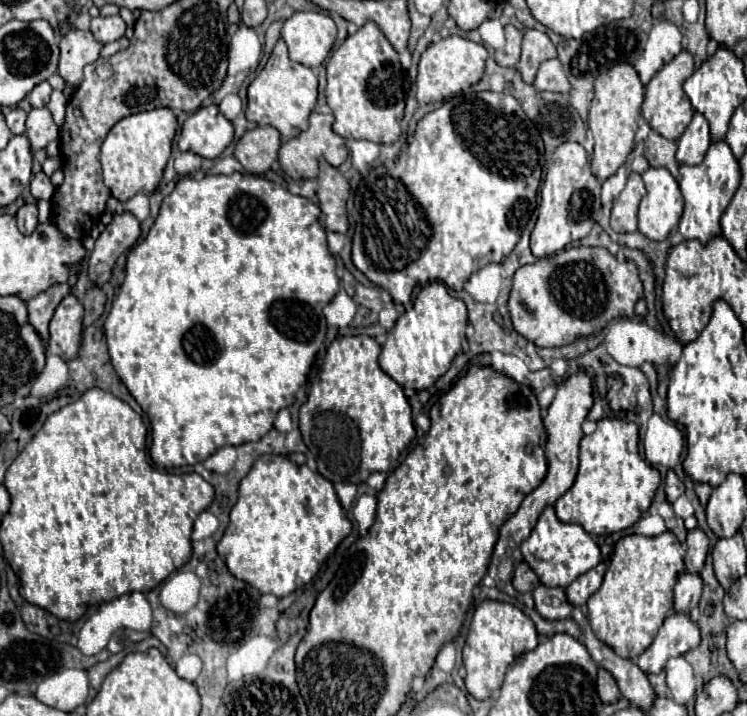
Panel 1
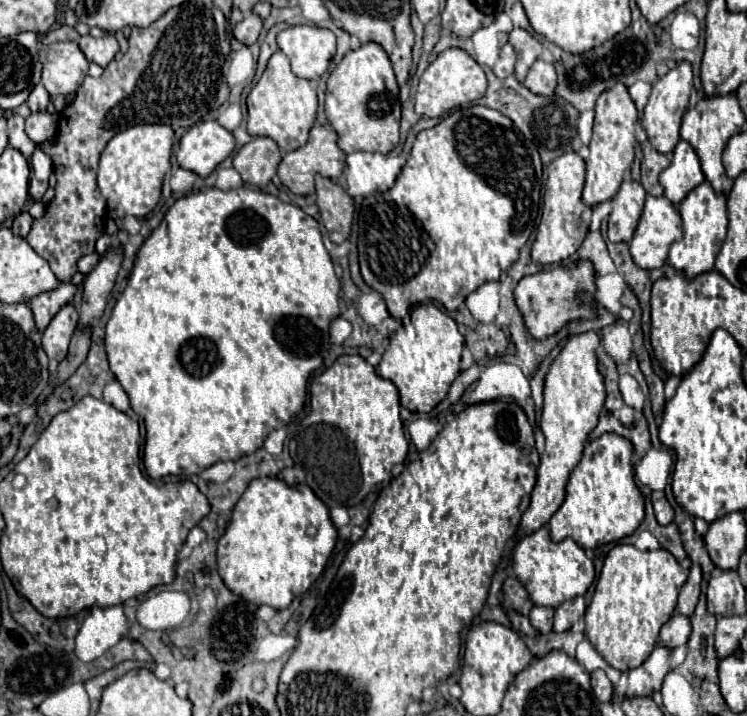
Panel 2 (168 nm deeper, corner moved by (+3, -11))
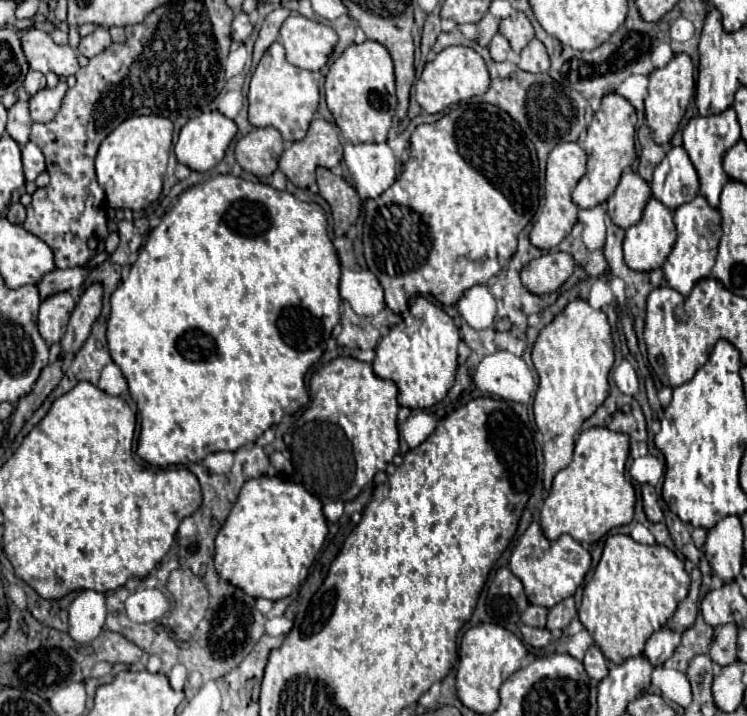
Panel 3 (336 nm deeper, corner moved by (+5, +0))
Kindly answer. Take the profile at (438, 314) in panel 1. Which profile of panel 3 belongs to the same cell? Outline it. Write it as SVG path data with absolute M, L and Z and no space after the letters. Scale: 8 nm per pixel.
M416 296L414 302L409 308L410 318L405 318L390 328L388 336L384 336L380 340L380 344L376 346L376 358L372 362L372 368L376 372L376 376L392 380L398 386L398 404L406 406L406 408L430 408L436 402L440 402L446 392L452 388L454 384L454 372L458 368L458 346L460 344L460 332L454 324L454 320L442 310L438 308L434 302L430 302L424 296Z

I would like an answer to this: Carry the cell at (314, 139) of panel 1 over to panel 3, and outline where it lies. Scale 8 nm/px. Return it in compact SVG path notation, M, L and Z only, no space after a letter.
M318 118L318 120L312 120L310 122L310 130L306 134L306 138L298 140L298 142L292 142L284 154L280 156L280 162L278 162L278 168L286 174L286 178L298 186L298 188L306 188L314 182L314 172L318 166L324 166L324 168L334 168L338 166L342 160L342 142L340 142L340 136L338 136L338 130L324 118Z

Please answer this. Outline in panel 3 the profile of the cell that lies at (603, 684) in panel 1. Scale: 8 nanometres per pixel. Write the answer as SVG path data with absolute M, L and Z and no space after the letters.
M598 646L588 648L588 652L584 656L584 668L586 668L588 676L594 678L596 682L600 682L608 676L608 664L606 664L606 658Z

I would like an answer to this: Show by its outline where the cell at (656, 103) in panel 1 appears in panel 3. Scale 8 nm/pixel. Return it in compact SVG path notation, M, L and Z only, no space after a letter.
M676 54L664 68L658 68L650 74L648 96L644 104L646 104L646 122L650 126L656 144L664 146L672 140L692 96L694 96L694 66L688 54Z

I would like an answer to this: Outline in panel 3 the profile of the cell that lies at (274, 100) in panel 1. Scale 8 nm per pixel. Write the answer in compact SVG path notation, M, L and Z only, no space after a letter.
M274 42L264 52L250 80L250 92L248 92L250 124L252 126L272 126L282 134L286 142L302 140L318 108L318 100L320 100L320 90L318 90L316 80L312 78L312 72L288 64L284 56L284 46L280 42Z

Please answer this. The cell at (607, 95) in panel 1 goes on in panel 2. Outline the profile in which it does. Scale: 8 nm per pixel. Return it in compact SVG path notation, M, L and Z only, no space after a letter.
M616 83L612 89L604 91L596 101L596 117L594 117L594 135L590 141L590 157L586 161L586 185L582 191L582 201L588 207L604 203L616 195L624 175L630 171L634 161L636 147L636 123L638 111L634 101L628 95L628 89L622 83Z

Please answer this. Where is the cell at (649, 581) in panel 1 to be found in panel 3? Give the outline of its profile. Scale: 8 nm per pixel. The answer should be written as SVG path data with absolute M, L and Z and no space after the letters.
M612 534L606 538L600 564L596 566L590 584L584 588L582 604L578 610L580 622L590 632L590 636L596 640L596 644L600 646L604 656L608 660L620 664L626 658L642 654L650 634L668 622L668 618L674 614L674 608L678 606L678 600L682 600L682 596L686 596L688 586L690 586L690 576L684 570L684 562L672 550L668 550L666 546L660 546L660 544L644 546L644 544L638 544L636 540L632 540L630 536Z

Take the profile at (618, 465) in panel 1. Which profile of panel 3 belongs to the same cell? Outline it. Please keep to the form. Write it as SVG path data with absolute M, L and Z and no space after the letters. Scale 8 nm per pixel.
M590 428L582 432L574 446L572 462L554 476L552 490L542 506L540 526L548 540L570 534L578 542L596 542L608 530L630 524L634 516L636 492L624 476L630 452L630 438L608 428Z

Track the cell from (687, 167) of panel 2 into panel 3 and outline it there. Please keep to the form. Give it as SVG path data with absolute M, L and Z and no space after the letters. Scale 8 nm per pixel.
M674 146L666 158L656 166L652 180L652 194L670 210L698 194L700 182L694 164L690 162L684 146Z

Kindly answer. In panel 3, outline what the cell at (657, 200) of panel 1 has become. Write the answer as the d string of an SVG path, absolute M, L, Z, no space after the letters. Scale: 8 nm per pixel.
M654 196L648 200L642 218L638 224L630 226L626 230L626 238L624 238L624 260L632 270L638 272L648 272L654 268L660 268L666 260L666 256L670 254L670 248L674 246L674 212L664 206L660 200L656 200Z

